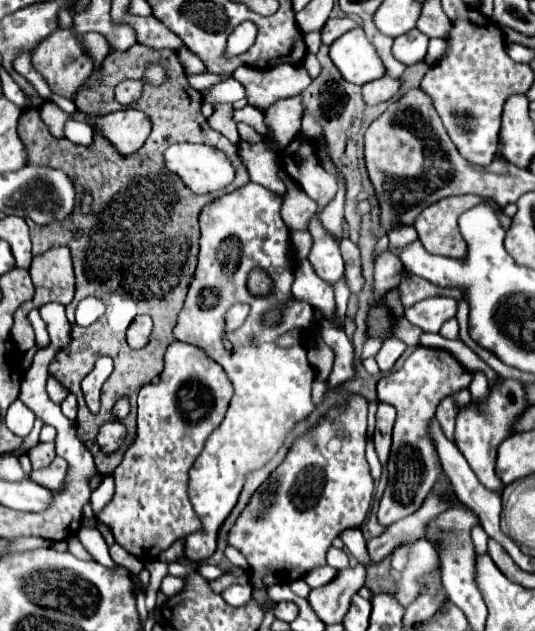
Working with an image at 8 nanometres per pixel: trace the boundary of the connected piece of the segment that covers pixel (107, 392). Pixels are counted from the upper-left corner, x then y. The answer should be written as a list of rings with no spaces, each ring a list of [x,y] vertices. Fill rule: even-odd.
[[[137,43],[127,51],[111,51],[103,61],[101,71],[93,73],[87,87],[79,91],[79,99],[75,101],[77,109],[89,115],[105,115],[111,111],[125,109],[125,105],[115,101],[113,89],[123,79],[141,79],[149,63],[159,63],[161,67],[165,67],[167,79],[163,85],[143,85],[141,99],[131,103],[131,107],[143,107],[143,113],[147,113],[153,121],[153,133],[149,141],[133,155],[119,155],[99,133],[95,133],[93,147],[81,147],[67,139],[55,139],[49,133],[47,125],[43,125],[43,121],[39,119],[37,109],[27,109],[19,119],[19,137],[25,145],[27,163],[63,169],[67,171],[71,181],[75,181],[75,187],[79,187],[81,191],[89,189],[93,193],[93,209],[87,217],[79,215],[79,211],[73,209],[71,217],[65,217],[65,221],[51,221],[51,225],[35,225],[35,221],[27,219],[27,225],[31,229],[33,249],[49,249],[53,245],[67,245],[71,249],[77,289],[73,301],[67,305],[67,317],[73,323],[71,345],[67,345],[53,357],[49,365],[49,375],[55,377],[65,389],[77,395],[77,437],[95,457],[95,465],[101,475],[109,475],[121,463],[125,449],[133,441],[137,409],[135,401],[139,389],[151,383],[155,375],[163,371],[163,353],[167,345],[173,341],[171,331],[175,327],[177,313],[183,307],[189,283],[197,267],[197,217],[203,205],[213,199],[209,195],[193,195],[191,189],[177,181],[175,175],[165,171],[163,153],[167,149],[167,143],[211,143],[213,147],[223,149],[227,157],[231,157],[233,161],[239,161],[237,147],[207,125],[207,119],[201,113],[203,97],[197,89],[193,89],[187,83],[177,53],[171,49],[153,51]],[[75,229],[83,229],[81,239],[73,239]],[[45,233],[51,235],[51,245],[47,247]],[[85,297],[101,299],[105,305],[105,313],[91,326],[79,327],[75,323],[75,309],[77,303]],[[139,313],[151,315],[155,325],[149,343],[143,349],[135,351],[127,345],[125,331]],[[99,355],[113,357],[115,369],[103,383],[101,411],[97,417],[91,417],[81,395],[81,381],[95,367]],[[121,397],[127,397],[131,403],[129,417],[123,419],[123,425],[129,427],[127,439],[119,451],[105,455],[97,445],[97,433],[103,423],[115,419],[111,415],[111,409]]]

